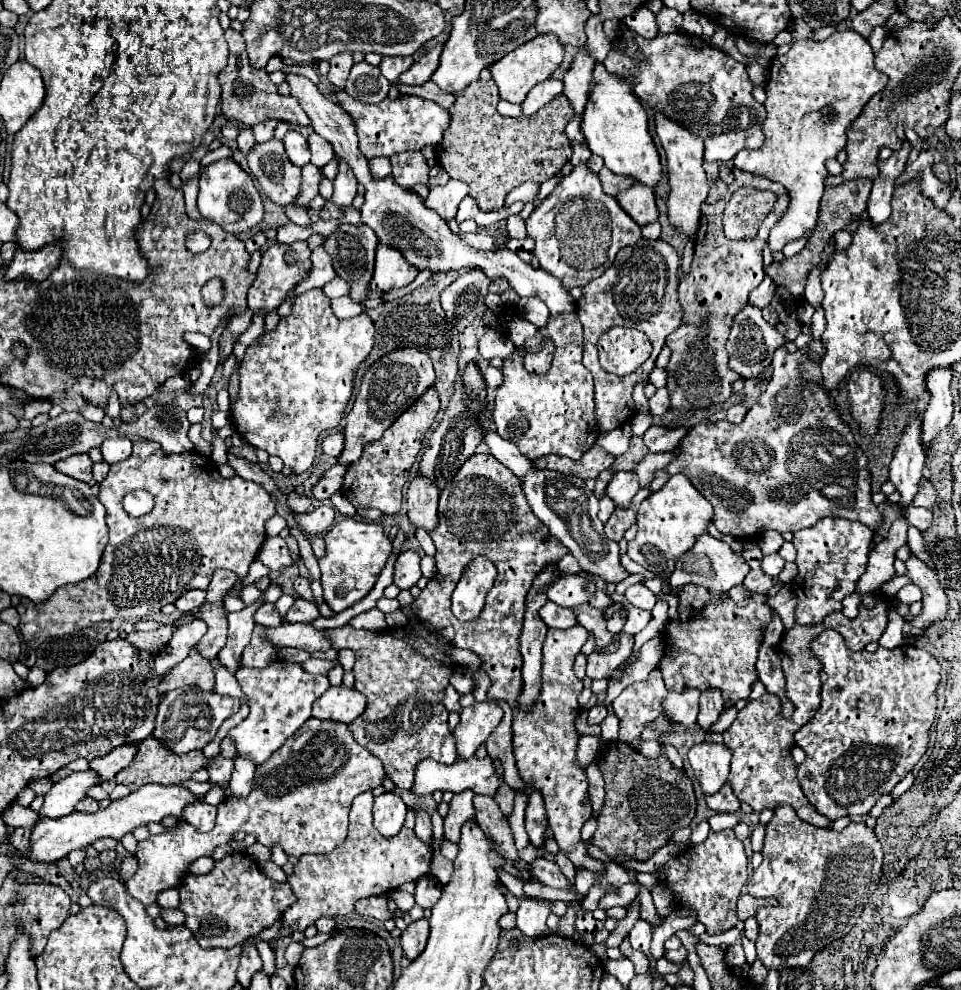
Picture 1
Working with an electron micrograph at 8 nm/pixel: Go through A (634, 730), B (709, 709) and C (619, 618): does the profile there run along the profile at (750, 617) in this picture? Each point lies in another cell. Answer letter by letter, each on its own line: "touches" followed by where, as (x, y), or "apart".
A: touches (663, 680)
B: touches (719, 689)
C: apart

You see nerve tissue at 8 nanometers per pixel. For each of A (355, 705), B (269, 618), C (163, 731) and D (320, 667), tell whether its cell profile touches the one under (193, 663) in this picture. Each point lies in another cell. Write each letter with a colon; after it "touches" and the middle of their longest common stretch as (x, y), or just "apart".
A: apart
B: apart
C: touches (188, 685)
D: apart

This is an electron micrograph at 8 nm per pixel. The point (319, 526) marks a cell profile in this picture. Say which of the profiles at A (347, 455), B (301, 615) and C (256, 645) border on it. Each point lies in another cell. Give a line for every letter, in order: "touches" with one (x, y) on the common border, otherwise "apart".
A: apart
B: apart
C: apart

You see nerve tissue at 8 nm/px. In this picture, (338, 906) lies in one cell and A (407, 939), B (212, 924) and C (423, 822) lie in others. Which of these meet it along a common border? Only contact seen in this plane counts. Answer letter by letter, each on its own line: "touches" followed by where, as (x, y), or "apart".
A: apart
B: touches (293, 893)
C: touches (420, 839)

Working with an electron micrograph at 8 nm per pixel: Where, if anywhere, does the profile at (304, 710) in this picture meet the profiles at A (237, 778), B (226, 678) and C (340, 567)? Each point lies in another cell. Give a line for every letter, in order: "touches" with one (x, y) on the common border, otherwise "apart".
A: touches (248, 759)
B: touches (240, 689)
C: apart

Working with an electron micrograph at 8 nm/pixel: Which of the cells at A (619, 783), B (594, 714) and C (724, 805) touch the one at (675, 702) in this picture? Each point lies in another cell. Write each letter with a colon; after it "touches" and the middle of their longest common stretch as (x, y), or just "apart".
A: apart
B: apart
C: apart

